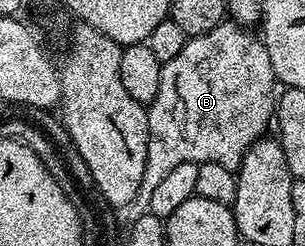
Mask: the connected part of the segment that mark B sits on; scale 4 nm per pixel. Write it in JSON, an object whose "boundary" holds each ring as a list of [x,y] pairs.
{"boundary":[[[223,20],[216,26],[210,27],[208,32],[196,34],[187,37],[184,48],[180,48],[180,52],[173,60],[162,63],[162,71],[160,72],[160,92],[156,92],[153,102],[148,106],[148,156],[144,164],[144,180],[140,180],[140,192],[136,192],[136,196],[126,206],[117,207],[116,214],[123,224],[129,224],[140,220],[140,216],[150,213],[150,201],[152,200],[152,191],[160,185],[160,180],[164,180],[164,176],[168,176],[168,172],[172,172],[172,168],[176,168],[176,164],[184,164],[185,162],[211,162],[212,164],[224,164],[224,168],[237,171],[238,165],[244,160],[244,156],[248,152],[248,148],[252,148],[252,144],[256,144],[267,133],[266,130],[271,129],[272,123],[276,118],[276,79],[272,72],[272,60],[268,60],[268,52],[266,45],[262,42],[261,37],[257,33],[251,32],[247,27],[238,25],[233,20]]]}

